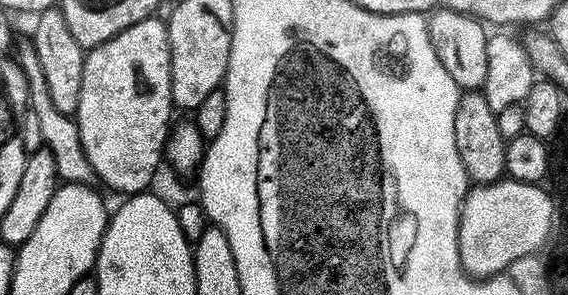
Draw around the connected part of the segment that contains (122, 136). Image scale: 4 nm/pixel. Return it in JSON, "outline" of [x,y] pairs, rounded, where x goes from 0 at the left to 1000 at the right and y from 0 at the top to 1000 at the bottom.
{"outline":[[[273,54],[255,61],[157,173],[144,247],[134,410],[146,515],[165,576],[165,603],[210,644],[215,664],[252,654],[275,569],[289,549],[289,512],[303,441],[299,373],[299,105],[294,78]]]}

